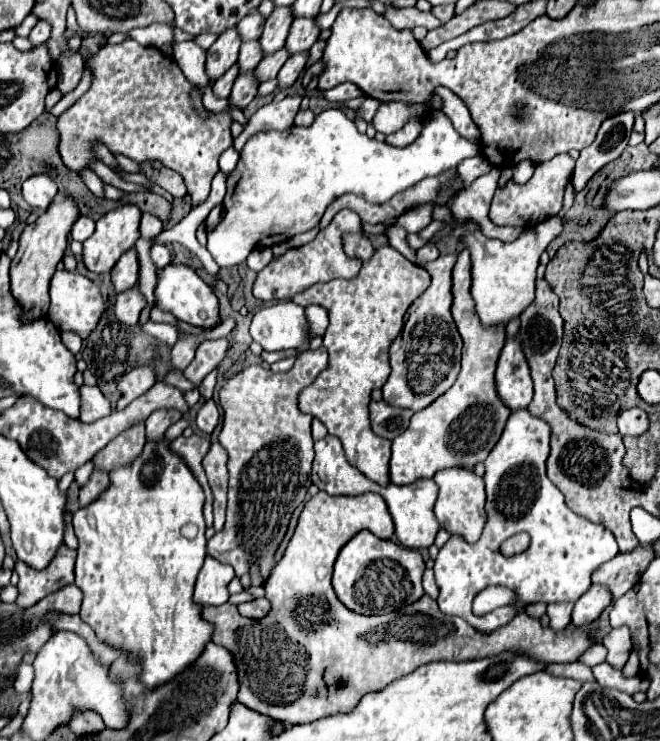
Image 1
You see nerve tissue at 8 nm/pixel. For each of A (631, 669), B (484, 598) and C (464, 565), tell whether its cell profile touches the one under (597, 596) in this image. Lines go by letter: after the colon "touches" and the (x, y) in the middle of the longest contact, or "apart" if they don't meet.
A: apart
B: apart
C: touches (583, 594)

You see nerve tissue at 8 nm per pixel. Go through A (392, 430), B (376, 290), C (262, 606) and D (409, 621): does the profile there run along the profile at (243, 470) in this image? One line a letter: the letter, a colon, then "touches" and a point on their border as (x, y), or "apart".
A: apart
B: touches (311, 383)
C: apart
D: touches (270, 570)

